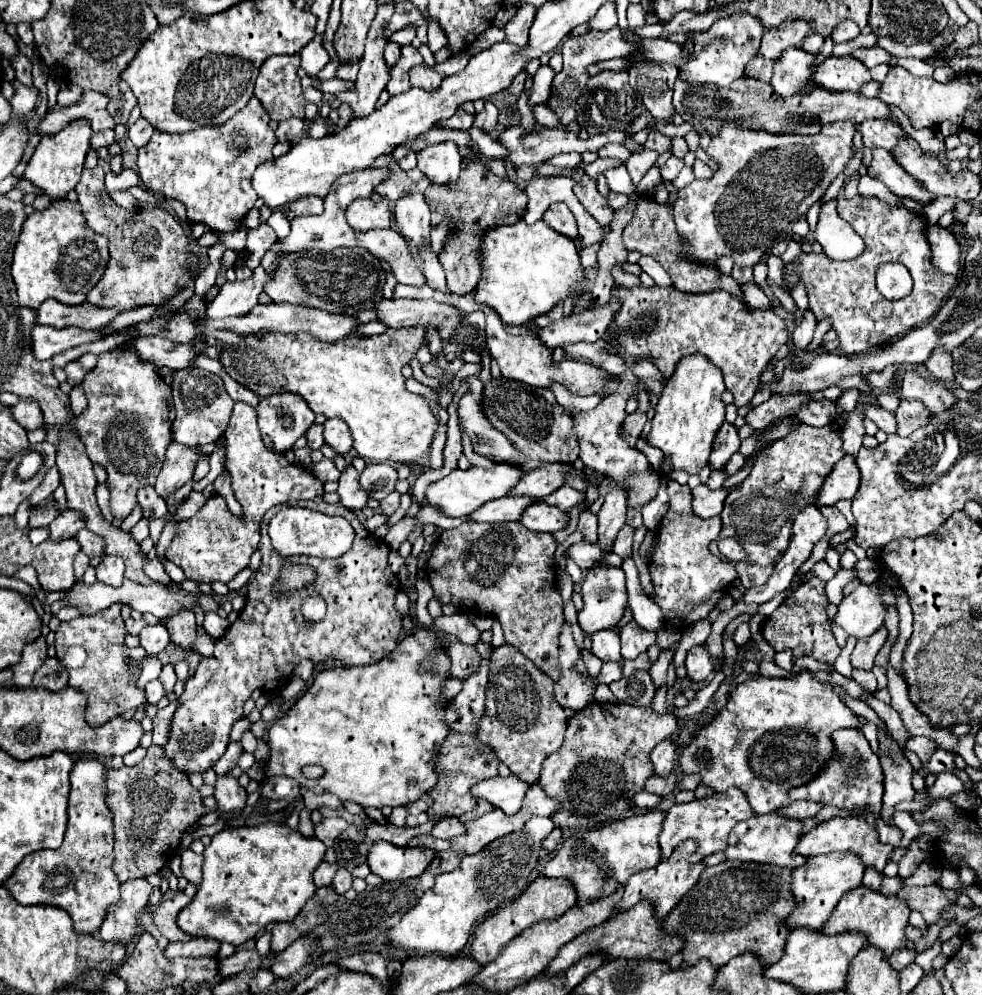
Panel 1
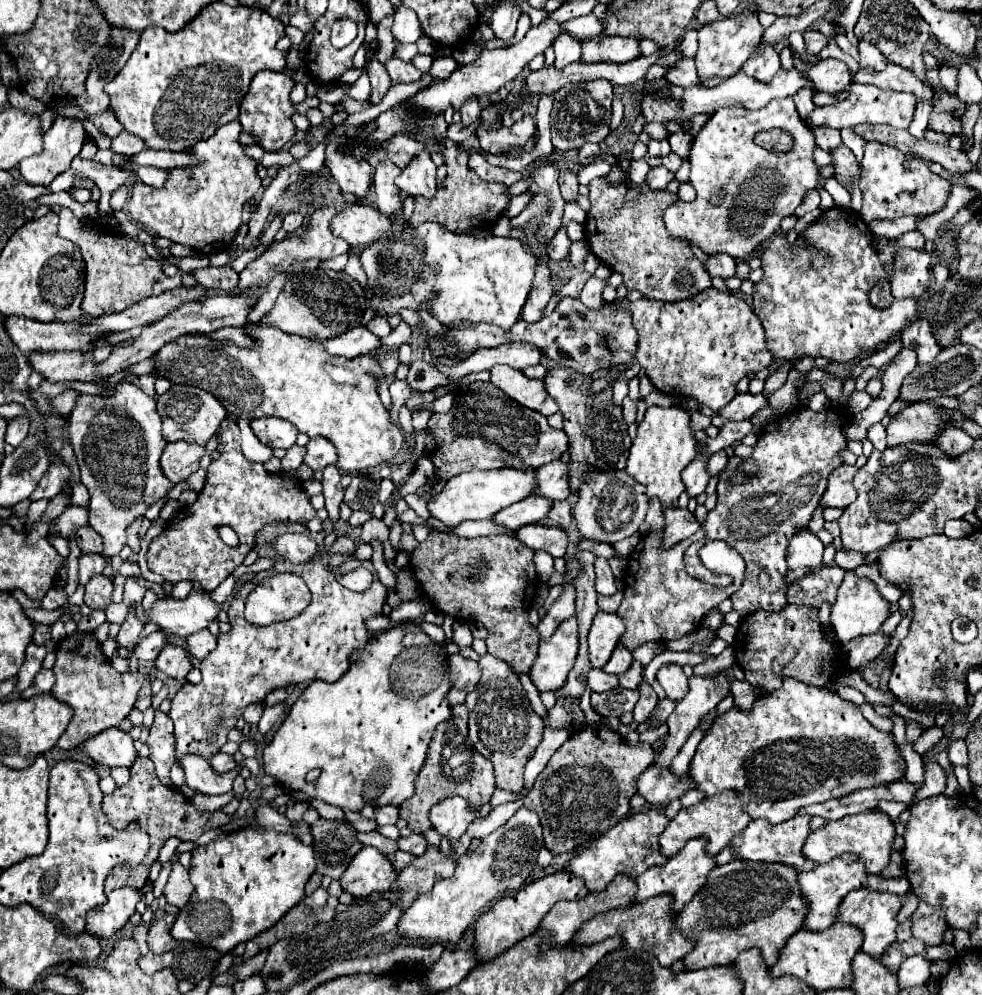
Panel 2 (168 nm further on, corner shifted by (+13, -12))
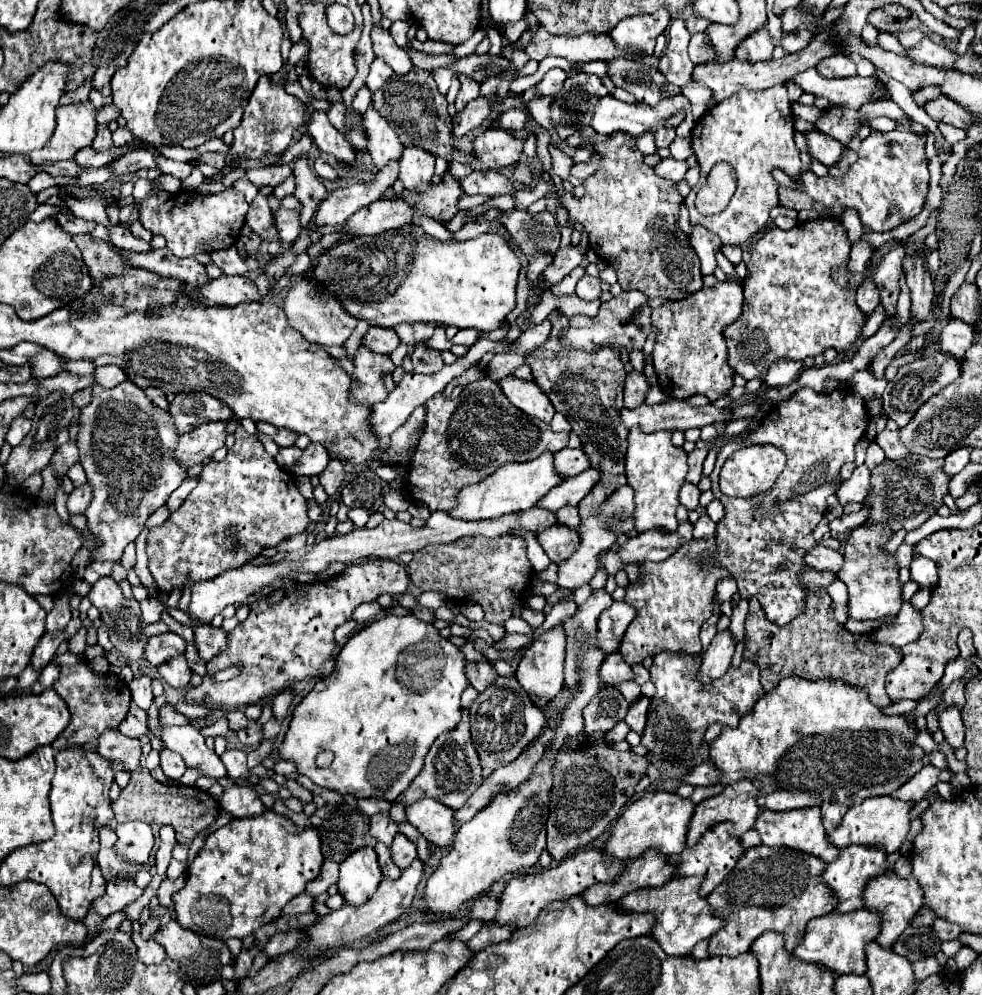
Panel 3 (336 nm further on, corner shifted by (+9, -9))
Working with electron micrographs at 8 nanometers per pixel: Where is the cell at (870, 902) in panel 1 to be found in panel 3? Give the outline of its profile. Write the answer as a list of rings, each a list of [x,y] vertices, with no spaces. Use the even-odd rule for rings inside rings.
[[[880,874],[868,882],[868,886],[864,890],[864,906],[868,910],[878,910],[878,914],[882,916],[882,930],[880,930],[876,942],[882,948],[892,948],[896,938],[906,930],[906,926],[912,922],[912,918],[924,906],[924,892],[920,890],[920,884],[912,876],[900,878],[898,874]]]

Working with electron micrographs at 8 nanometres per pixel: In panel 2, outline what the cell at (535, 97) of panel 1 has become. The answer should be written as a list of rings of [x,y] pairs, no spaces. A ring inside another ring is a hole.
[[[500,103],[486,105],[480,115],[480,125],[476,129],[476,137],[480,141],[482,151],[492,155],[502,155],[502,151],[524,145],[534,135],[534,117],[524,115],[520,121],[516,121],[512,127],[502,125],[500,115]]]

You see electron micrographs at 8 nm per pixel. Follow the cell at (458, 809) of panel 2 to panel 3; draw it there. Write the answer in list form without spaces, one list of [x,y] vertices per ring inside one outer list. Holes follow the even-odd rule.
[[[424,798],[406,808],[406,820],[434,846],[446,848],[452,844],[456,828],[454,828],[454,812],[452,808],[440,804],[434,798]]]

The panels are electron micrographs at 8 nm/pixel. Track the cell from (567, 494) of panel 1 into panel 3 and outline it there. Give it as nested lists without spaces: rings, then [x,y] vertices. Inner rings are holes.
[[[564,506],[556,512],[558,516],[558,524],[564,524],[568,528],[576,528],[580,524],[580,518],[578,518],[578,508],[572,508],[572,506]]]

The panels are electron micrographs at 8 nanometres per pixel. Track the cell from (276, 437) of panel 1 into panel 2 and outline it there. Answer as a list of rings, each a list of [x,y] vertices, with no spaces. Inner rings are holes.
[[[280,417],[256,419],[250,421],[250,427],[254,435],[260,439],[260,443],[272,449],[288,449],[296,443],[298,429],[294,425],[288,425],[288,421],[280,421]]]

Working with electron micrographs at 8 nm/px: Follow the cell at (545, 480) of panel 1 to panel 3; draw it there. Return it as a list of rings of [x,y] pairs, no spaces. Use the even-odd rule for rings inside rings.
[[[564,448],[564,450],[556,452],[554,454],[554,466],[564,478],[576,476],[576,474],[590,468],[588,466],[588,456],[584,454],[582,448]]]

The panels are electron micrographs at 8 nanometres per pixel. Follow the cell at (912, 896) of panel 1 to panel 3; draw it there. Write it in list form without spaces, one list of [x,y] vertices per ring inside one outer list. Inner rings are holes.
[[[938,918],[932,928],[934,928],[934,932],[938,934],[940,940],[956,940],[956,938],[962,934],[960,926],[956,926],[956,924],[952,924],[952,922],[944,922],[942,918]]]

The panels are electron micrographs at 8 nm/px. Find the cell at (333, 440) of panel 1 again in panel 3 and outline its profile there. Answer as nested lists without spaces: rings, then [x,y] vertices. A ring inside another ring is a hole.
[[[310,444],[298,458],[296,466],[292,466],[292,472],[296,476],[308,476],[308,478],[318,476],[328,466],[328,462],[330,462],[330,456],[326,448],[320,444]]]

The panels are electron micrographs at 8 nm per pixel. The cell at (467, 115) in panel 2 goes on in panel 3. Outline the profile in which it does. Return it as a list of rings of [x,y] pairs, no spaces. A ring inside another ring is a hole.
[[[458,76],[458,80],[460,80],[460,92],[458,92],[458,96],[456,96],[454,106],[456,106],[456,110],[462,110],[472,98],[478,98],[480,84],[478,84],[476,80],[468,78],[468,76]]]

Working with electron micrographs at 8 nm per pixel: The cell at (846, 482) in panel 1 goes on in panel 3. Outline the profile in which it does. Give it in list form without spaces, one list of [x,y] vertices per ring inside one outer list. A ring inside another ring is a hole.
[[[862,464],[852,472],[850,480],[846,480],[838,486],[836,496],[838,496],[840,504],[864,502],[864,498],[868,496],[868,490],[870,490],[870,470],[868,470],[868,466]]]

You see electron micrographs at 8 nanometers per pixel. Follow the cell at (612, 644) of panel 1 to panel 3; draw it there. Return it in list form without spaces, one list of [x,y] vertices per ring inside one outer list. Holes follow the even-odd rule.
[[[614,602],[598,618],[598,646],[604,654],[618,650],[628,624],[636,618],[636,610],[626,602]]]

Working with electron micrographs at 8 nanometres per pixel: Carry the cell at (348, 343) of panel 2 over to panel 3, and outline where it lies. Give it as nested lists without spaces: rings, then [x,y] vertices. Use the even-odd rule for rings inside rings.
[[[370,328],[364,336],[364,346],[368,346],[372,352],[390,356],[400,344],[400,338],[396,336],[394,328]]]

